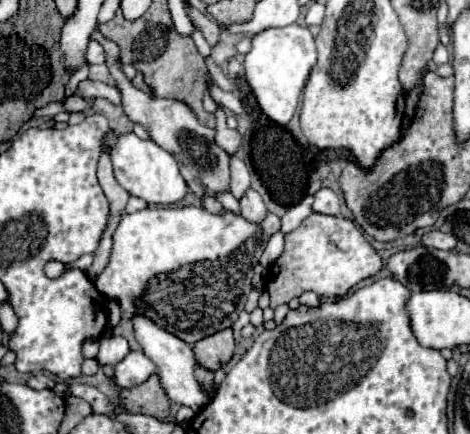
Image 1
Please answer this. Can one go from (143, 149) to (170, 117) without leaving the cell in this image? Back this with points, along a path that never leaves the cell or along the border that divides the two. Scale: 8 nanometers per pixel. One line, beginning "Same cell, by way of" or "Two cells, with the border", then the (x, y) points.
Two cells, with the border (150, 139), (175, 157), (179, 170), (189, 187), (189, 191)

